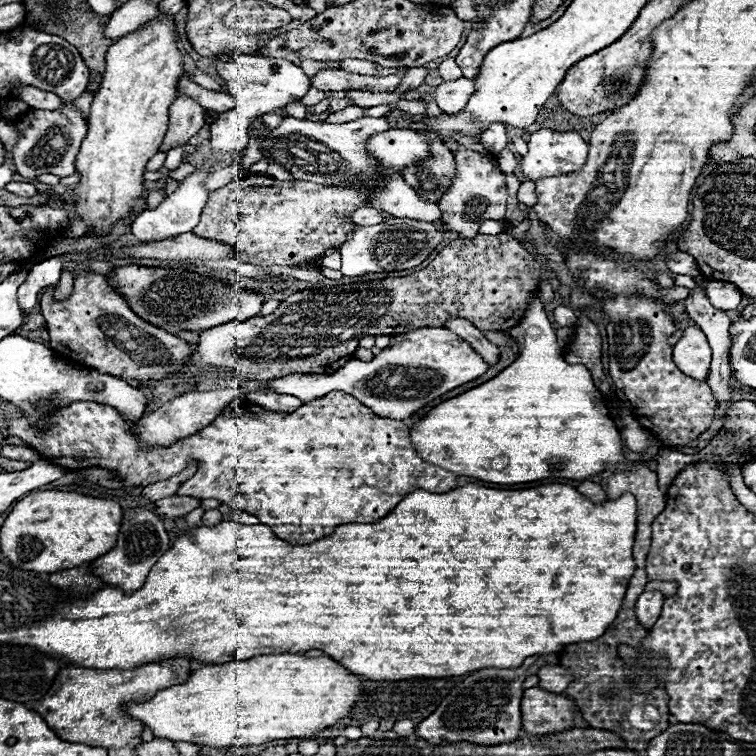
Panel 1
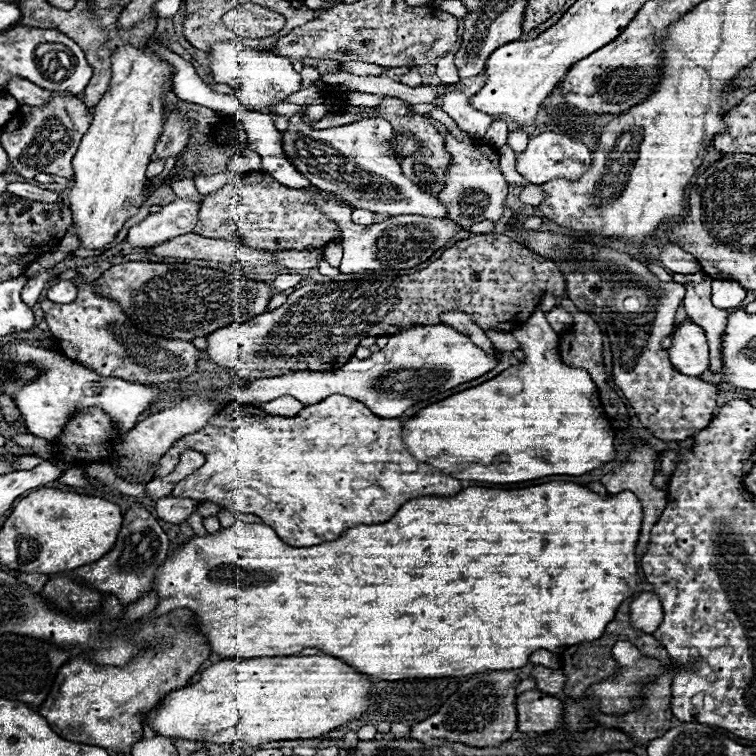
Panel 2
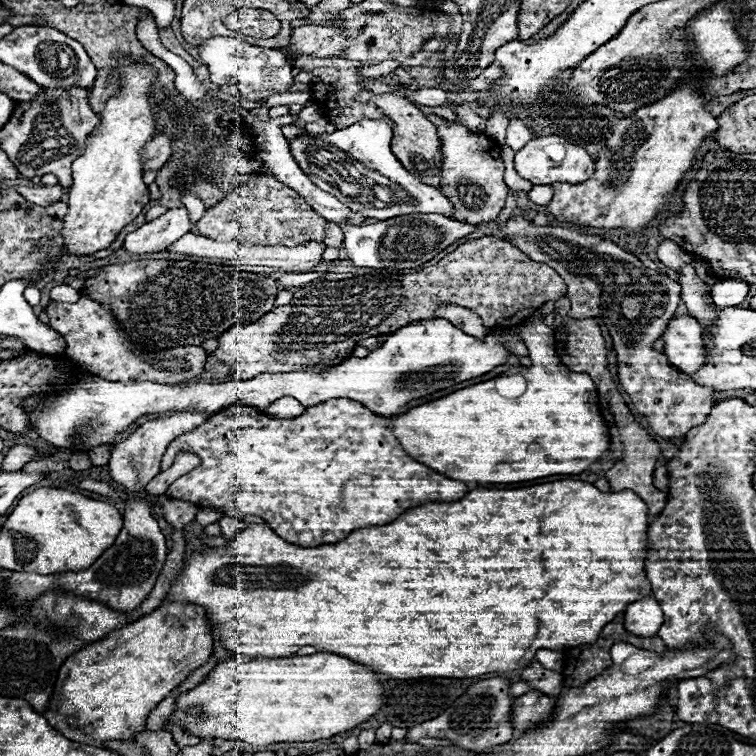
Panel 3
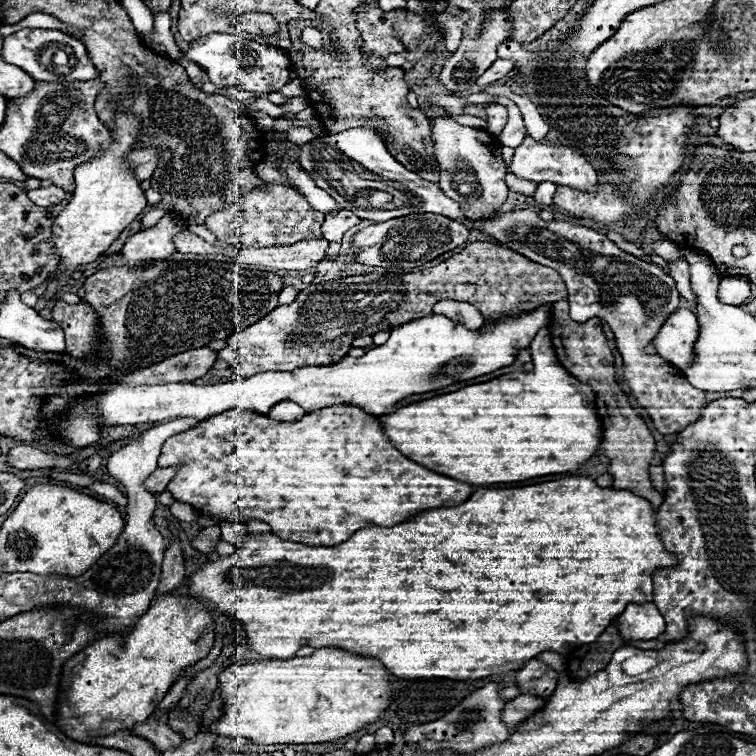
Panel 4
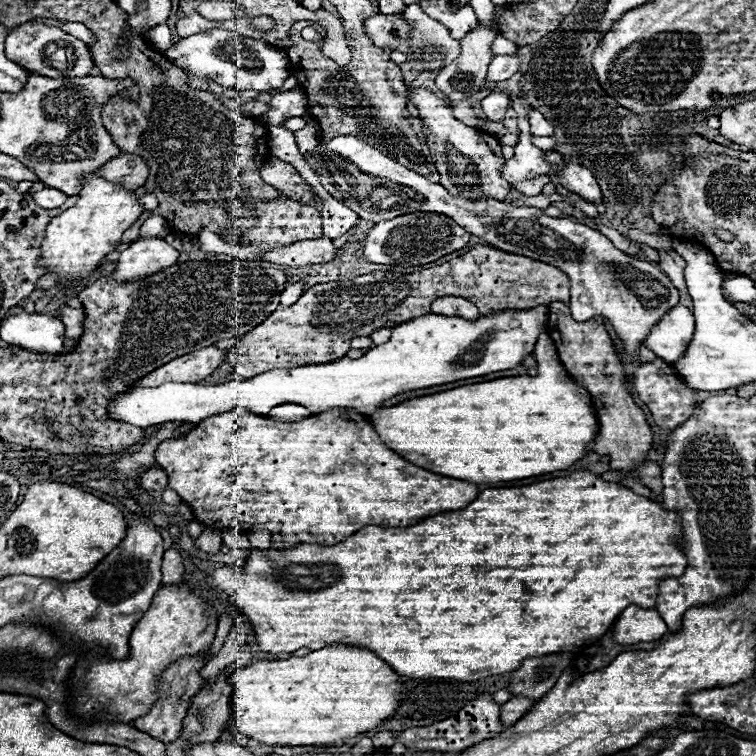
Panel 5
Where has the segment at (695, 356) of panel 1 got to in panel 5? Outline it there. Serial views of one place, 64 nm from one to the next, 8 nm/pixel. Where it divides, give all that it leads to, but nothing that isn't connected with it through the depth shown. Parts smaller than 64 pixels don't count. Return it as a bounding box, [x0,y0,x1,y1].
[646,306,694,362]

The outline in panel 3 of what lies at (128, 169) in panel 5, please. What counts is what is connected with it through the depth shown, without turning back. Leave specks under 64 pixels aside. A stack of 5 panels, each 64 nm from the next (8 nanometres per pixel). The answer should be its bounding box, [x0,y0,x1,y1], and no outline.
[144,134,174,172]

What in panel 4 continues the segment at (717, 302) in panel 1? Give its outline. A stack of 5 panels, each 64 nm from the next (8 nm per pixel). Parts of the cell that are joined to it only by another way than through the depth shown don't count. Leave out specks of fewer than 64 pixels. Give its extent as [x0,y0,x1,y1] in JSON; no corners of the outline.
[718,278,750,306]

